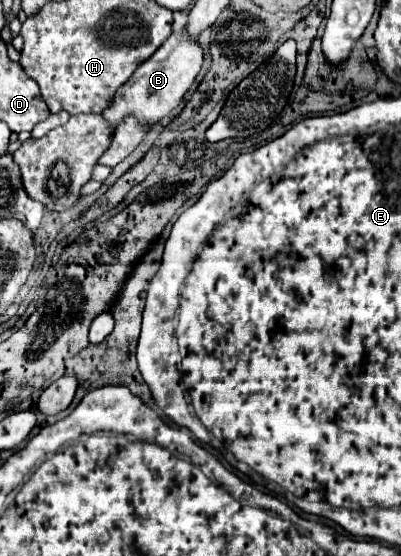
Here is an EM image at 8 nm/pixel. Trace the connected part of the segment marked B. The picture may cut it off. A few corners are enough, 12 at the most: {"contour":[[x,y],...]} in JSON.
{"contour":[[172,33],[102,115],[158,123],[202,71],[204,51]]}

